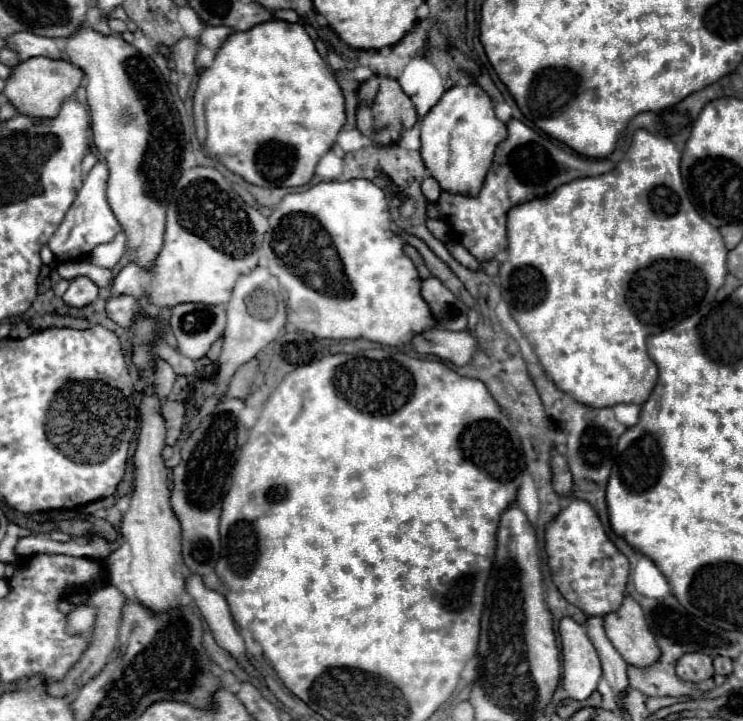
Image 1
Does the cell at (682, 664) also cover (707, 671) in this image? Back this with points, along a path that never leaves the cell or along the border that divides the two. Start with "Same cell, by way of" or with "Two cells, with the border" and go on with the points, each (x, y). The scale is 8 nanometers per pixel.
Same cell, by way of (693, 662)

